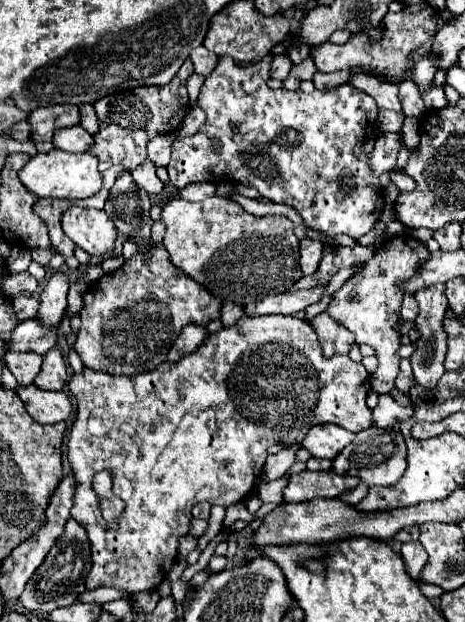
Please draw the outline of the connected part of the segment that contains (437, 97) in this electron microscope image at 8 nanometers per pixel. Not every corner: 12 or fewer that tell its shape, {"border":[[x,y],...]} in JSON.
{"border":[[435,86],[423,95],[426,110],[447,106],[443,86]]}

